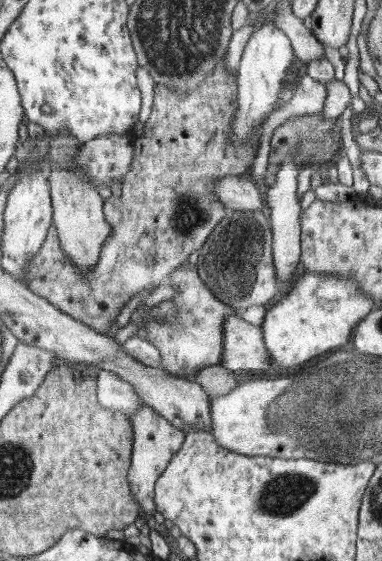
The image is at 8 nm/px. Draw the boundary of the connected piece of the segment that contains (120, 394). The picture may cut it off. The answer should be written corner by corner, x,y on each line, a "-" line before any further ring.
100,369
94,375
100,403
114,413
125,414
133,421
135,412
144,404
133,384
107,369

